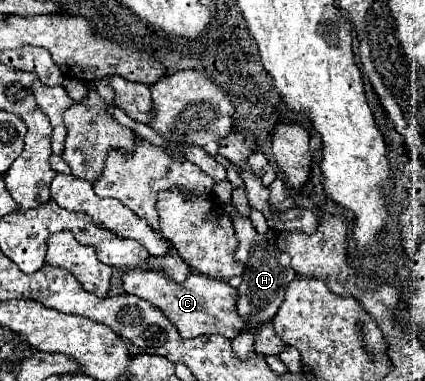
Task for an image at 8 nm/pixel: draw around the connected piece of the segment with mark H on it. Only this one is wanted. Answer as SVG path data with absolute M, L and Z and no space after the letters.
M232 201L224 203L224 209L228 211L228 215L232 217L232 225L236 231L236 239L238 239L238 249L236 249L236 259L244 263L244 281L238 287L238 301L236 301L236 311L240 317L246 317L246 325L244 329L238 333L236 339L232 339L232 351L238 359L248 359L252 357L254 351L254 337L258 333L258 327L262 327L264 323L272 321L274 315L278 313L282 301L284 301L284 293L286 287L290 285L290 281L296 279L294 269L290 267L290 257L288 253L282 253L272 239L266 239L264 235L256 233L250 219L242 217L242 213L238 213L238 209L234 207Z

